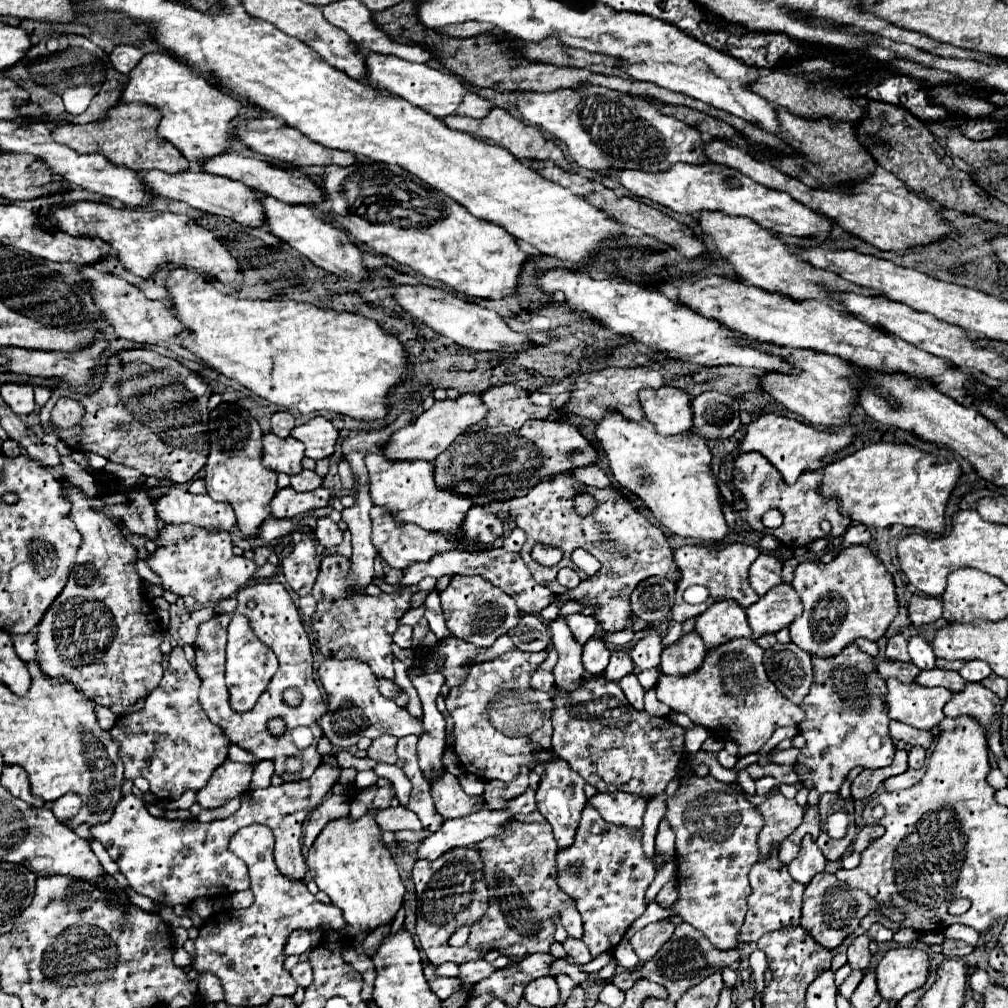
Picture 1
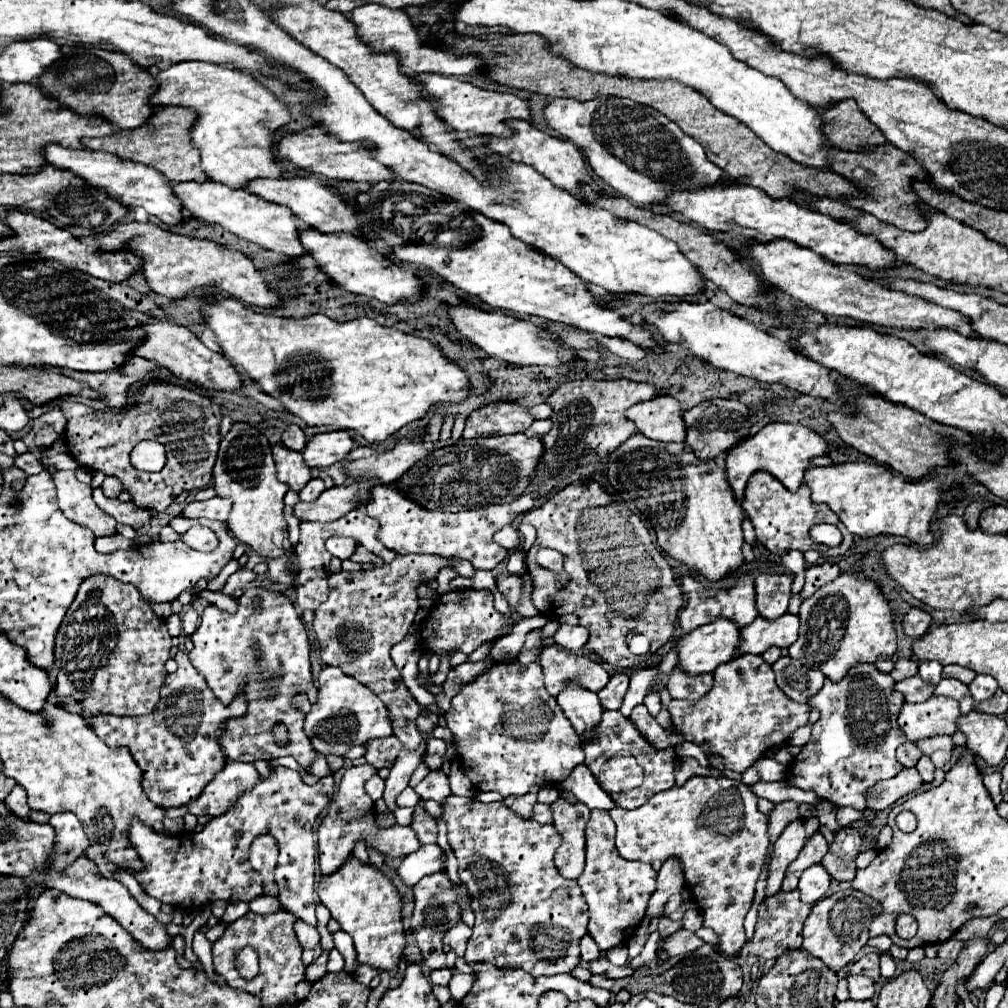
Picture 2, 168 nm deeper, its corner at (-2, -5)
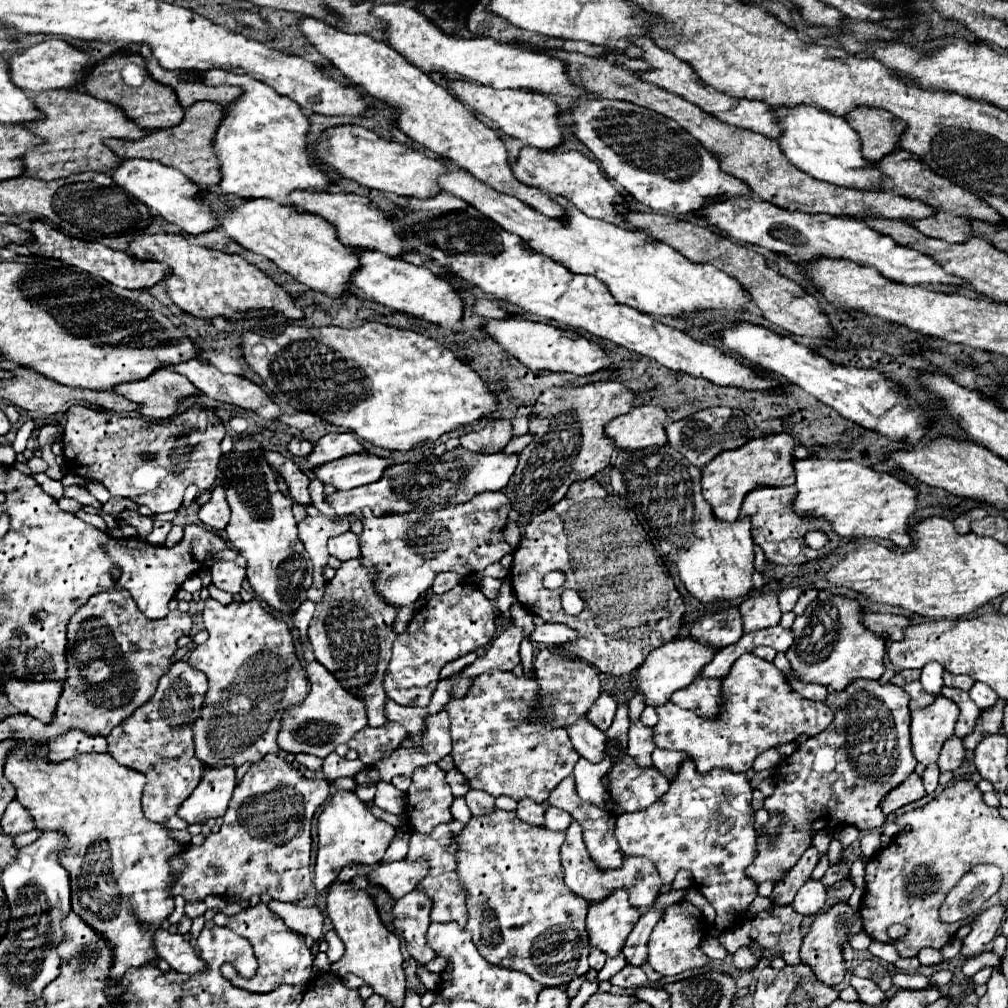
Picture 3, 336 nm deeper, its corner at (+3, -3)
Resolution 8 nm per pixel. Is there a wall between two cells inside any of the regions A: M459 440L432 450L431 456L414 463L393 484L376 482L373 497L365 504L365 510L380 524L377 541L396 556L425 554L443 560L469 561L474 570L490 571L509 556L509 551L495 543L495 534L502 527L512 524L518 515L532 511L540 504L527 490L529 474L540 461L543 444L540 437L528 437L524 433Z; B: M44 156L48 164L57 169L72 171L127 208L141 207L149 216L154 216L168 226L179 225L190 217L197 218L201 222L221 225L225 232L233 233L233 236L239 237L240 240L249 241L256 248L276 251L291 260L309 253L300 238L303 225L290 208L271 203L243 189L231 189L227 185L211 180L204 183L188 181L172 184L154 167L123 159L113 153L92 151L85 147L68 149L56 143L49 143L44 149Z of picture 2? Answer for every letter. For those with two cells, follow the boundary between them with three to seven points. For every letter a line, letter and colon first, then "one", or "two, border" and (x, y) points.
A: two, border (392, 485), (425, 508), (449, 512), (477, 508), (492, 503), (504, 503), (527, 492)
B: two, border (173, 184), (172, 190), (175, 196), (183, 204), (185, 211), (190, 216)

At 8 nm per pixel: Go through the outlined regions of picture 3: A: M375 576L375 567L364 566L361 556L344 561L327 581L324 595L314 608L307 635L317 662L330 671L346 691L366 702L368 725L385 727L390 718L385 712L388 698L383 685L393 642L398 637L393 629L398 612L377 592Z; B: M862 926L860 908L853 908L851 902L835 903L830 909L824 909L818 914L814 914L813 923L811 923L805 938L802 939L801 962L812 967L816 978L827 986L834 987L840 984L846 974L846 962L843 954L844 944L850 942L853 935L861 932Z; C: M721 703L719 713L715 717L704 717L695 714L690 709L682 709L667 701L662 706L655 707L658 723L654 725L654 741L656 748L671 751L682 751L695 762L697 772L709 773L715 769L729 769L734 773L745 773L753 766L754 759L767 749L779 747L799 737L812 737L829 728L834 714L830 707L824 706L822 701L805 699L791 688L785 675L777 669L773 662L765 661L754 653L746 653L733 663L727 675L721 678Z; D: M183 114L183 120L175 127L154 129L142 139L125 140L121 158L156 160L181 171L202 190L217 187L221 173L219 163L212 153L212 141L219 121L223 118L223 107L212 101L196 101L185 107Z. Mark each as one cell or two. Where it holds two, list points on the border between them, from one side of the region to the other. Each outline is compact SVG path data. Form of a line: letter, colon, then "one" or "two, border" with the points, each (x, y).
A: one
B: one
C: one
D: one

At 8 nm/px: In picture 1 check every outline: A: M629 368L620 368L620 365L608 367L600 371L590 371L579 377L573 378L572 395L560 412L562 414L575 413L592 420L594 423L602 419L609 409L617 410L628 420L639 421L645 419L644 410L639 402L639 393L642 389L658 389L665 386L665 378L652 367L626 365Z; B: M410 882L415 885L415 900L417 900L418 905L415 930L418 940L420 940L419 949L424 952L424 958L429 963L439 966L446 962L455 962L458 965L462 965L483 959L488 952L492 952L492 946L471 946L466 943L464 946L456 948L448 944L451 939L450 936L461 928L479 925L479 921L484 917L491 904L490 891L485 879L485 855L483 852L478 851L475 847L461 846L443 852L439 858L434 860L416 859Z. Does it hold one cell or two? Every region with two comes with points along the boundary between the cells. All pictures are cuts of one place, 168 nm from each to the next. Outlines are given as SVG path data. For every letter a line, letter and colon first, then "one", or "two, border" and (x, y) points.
A: one
B: one

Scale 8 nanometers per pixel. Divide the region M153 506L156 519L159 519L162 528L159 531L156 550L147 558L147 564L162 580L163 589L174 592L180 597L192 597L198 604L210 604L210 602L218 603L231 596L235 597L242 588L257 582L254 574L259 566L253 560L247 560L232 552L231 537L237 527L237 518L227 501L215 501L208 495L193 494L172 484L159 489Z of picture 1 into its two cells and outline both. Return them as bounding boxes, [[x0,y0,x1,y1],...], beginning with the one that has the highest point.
[[153,484,237,532],[147,524,259,604]]

